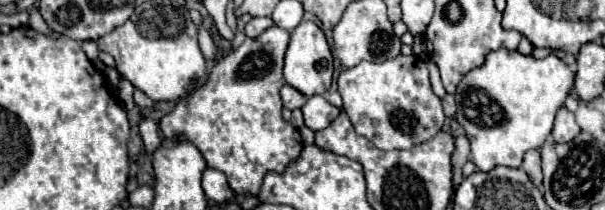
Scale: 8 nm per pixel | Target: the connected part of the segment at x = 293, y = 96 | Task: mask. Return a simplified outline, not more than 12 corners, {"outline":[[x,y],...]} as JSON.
{"outline":[[285,84],[281,100],[285,108],[301,108],[307,98]]}

